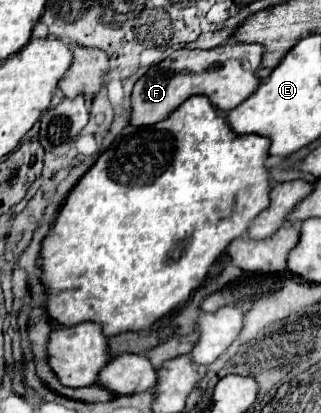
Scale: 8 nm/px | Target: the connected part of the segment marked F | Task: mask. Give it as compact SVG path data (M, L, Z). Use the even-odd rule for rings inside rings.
M226 44L212 50L180 48L160 64L154 64L134 84L130 122L134 126L156 124L170 116L186 98L194 94L204 94L214 106L218 106L218 110L230 112L258 90L260 78L256 76L256 70L262 62L262 56L262 44Z

